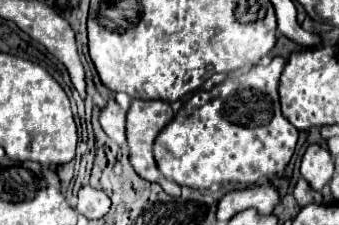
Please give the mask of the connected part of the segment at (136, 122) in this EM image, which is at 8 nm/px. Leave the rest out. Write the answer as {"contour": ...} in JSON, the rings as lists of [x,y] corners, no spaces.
{"contour":[[[133,100],[127,112],[127,142],[131,164],[139,176],[151,182],[171,184],[161,178],[153,160],[153,140],[173,118],[173,110],[163,100]]]}

